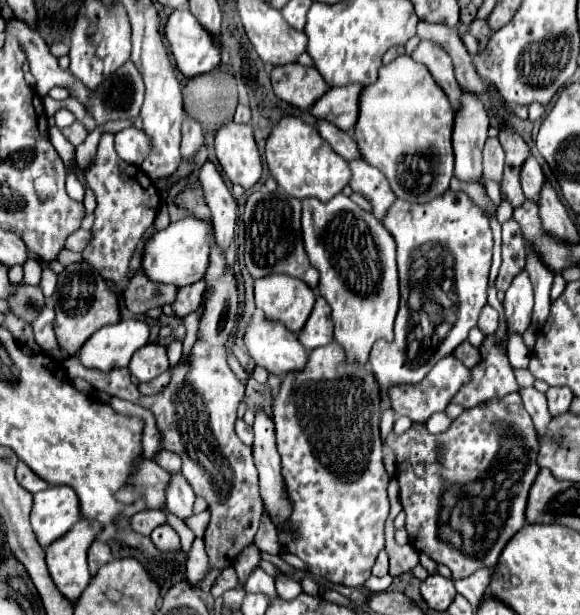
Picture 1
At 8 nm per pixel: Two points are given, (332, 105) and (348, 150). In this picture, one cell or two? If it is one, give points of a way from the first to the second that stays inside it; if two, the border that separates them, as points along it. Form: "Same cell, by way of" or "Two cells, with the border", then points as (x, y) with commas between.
Two cells, with the border (318, 120), (324, 119), (325, 121), (331, 122), (333, 125), (336, 125), (338, 128), (340, 128), (340, 130), (352, 132)

